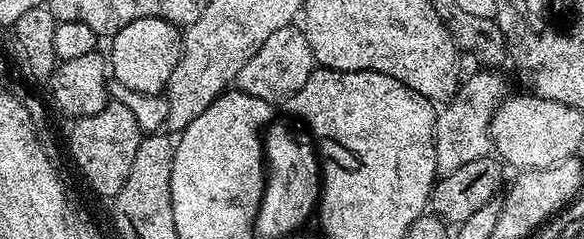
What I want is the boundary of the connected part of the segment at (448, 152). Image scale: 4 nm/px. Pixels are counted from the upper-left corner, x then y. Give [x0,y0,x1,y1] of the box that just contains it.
[435,69,508,175]

